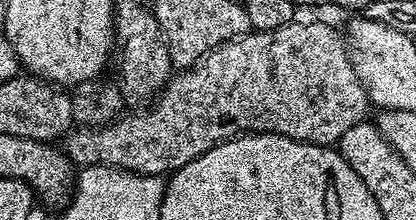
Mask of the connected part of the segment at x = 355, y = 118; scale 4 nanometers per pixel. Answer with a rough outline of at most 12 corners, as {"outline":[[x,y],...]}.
{"outline":[[329,23],[250,30],[63,151],[168,176],[243,135],[371,111]]}

